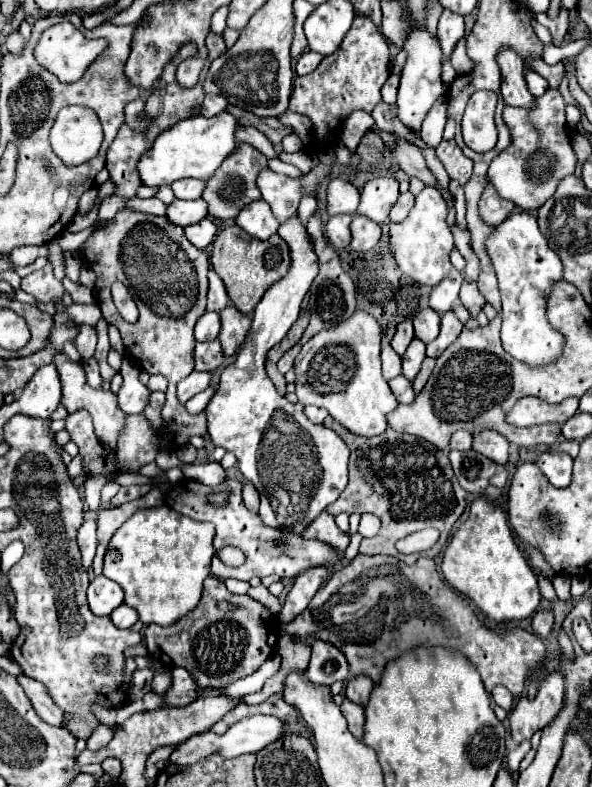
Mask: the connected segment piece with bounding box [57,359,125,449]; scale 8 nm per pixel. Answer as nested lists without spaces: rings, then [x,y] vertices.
[[[69,359],[57,363],[57,373],[59,373],[59,379],[61,379],[61,387],[63,387],[63,399],[61,399],[61,405],[69,411],[69,413],[75,413],[79,409],[87,409],[91,415],[93,415],[93,425],[95,425],[95,435],[97,439],[109,447],[109,449],[115,449],[115,443],[117,443],[117,435],[119,431],[123,429],[123,411],[117,407],[117,399],[115,395],[109,391],[103,391],[103,389],[93,389],[89,383],[87,383],[87,377],[83,373],[83,365],[81,363],[73,363]]]

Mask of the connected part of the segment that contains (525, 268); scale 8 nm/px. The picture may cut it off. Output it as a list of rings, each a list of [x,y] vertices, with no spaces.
[[[527,211],[511,213],[485,239],[485,249],[499,279],[499,293],[503,303],[503,349],[529,367],[543,367],[551,361],[557,361],[559,353],[563,351],[565,337],[549,325],[547,301],[553,285],[563,279],[563,263],[559,261],[559,255],[549,249],[547,239],[541,235],[537,217]]]

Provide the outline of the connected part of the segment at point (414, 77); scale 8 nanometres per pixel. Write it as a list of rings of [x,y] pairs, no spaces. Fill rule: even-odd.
[[[427,29],[411,31],[403,49],[409,53],[407,63],[401,73],[399,93],[397,93],[397,119],[415,135],[419,137],[419,129],[423,119],[427,117],[431,105],[443,95],[443,81],[441,81],[441,47],[437,37],[433,37]]]

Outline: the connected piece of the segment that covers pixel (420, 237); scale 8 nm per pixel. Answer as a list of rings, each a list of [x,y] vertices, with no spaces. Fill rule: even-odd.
[[[425,185],[425,189],[415,197],[415,207],[401,223],[391,223],[391,245],[397,265],[407,273],[413,281],[421,285],[437,285],[451,269],[449,253],[453,251],[453,235],[445,223],[447,217],[447,205],[443,195],[431,187]]]

